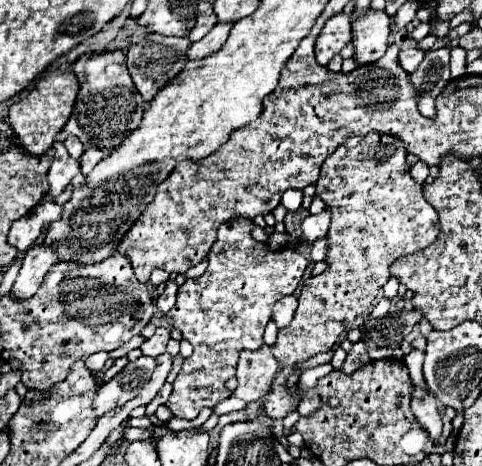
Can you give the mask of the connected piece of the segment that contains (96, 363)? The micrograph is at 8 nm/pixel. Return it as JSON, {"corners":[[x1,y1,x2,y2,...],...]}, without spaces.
{"corners":[[95,352,85,360,85,364,89,370,93,370,93,374,97,374,103,368,103,364,107,362,107,358,109,358,109,352]]}

